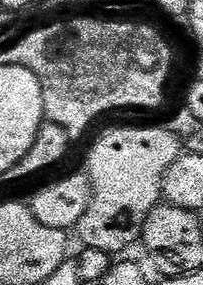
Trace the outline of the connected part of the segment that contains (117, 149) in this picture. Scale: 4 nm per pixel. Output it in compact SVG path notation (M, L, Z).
M109 126L104 131L105 140L98 142L97 153L87 156L87 175L93 193L87 214L77 223L75 235L86 248L116 254L141 240L145 220L162 199L163 174L167 174L171 162L183 155L183 140L169 128Z

